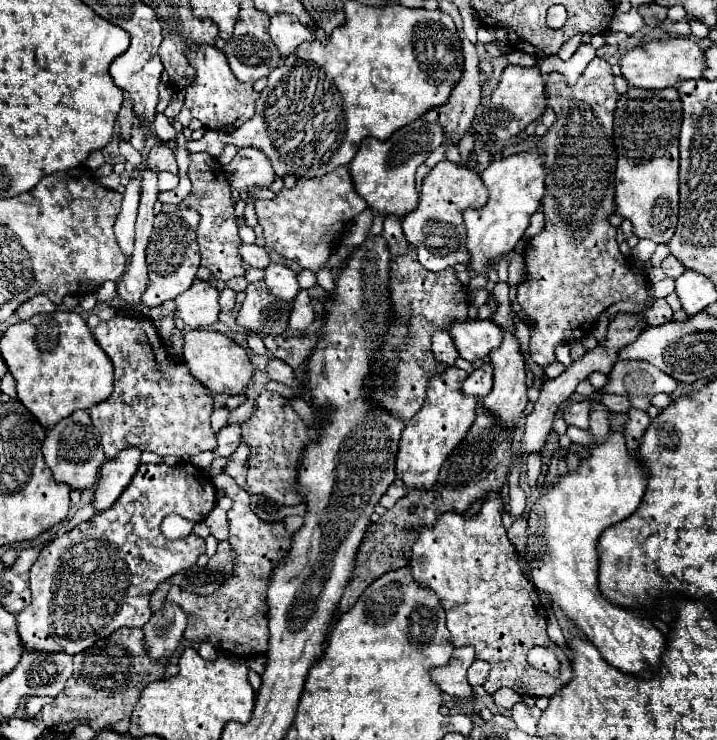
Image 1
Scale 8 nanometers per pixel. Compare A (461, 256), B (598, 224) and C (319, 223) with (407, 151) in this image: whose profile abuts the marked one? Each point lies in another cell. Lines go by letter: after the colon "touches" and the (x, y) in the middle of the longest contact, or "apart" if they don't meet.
A: touches (415, 208)
B: apart
C: touches (354, 189)

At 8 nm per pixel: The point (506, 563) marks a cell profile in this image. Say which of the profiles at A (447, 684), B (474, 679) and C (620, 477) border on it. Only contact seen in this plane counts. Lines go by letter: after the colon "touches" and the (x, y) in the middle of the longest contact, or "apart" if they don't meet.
A: touches (466, 645)
B: touches (489, 668)
C: touches (534, 586)

